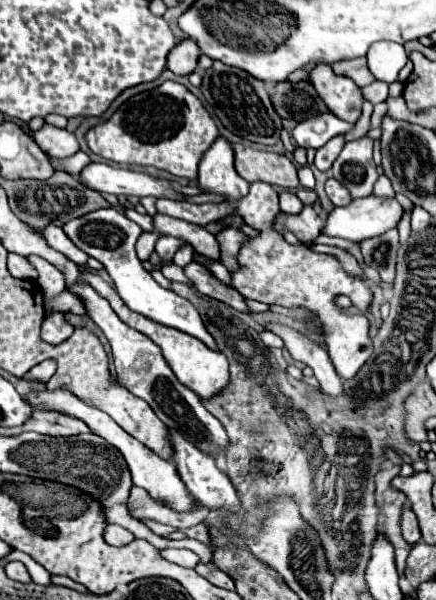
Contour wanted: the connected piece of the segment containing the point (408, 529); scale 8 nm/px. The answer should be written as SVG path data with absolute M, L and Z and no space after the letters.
M404 509L402 511L402 535L404 535L404 541L408 545L414 545L420 541L420 529L418 529L418 521L416 521L416 515L412 513L412 509Z

